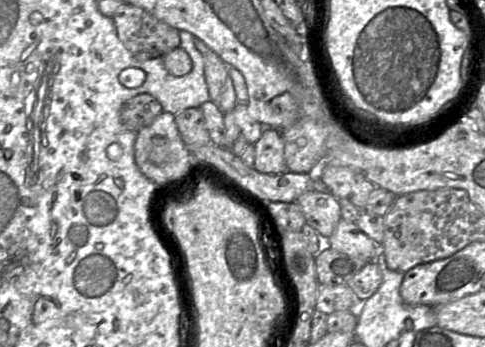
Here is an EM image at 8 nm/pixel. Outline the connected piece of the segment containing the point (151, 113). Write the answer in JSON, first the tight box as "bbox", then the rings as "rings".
{"bbox":[120,93,163,133],"rings":[[[148,93],[139,94],[127,101],[120,111],[120,122],[136,133],[149,126],[163,112],[159,101]]]}

